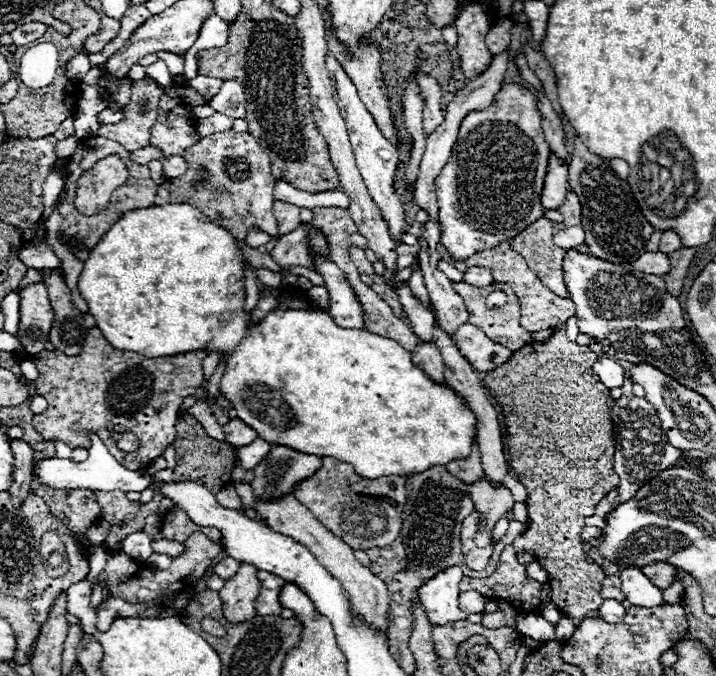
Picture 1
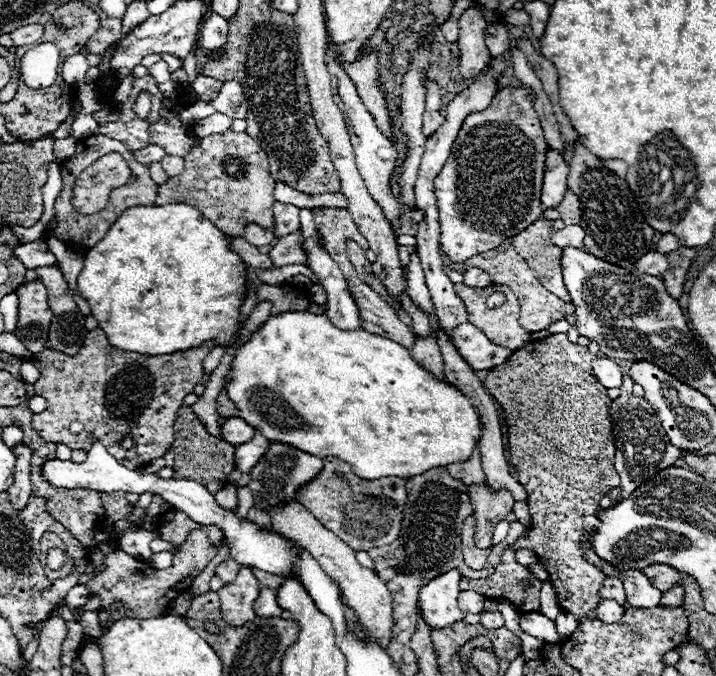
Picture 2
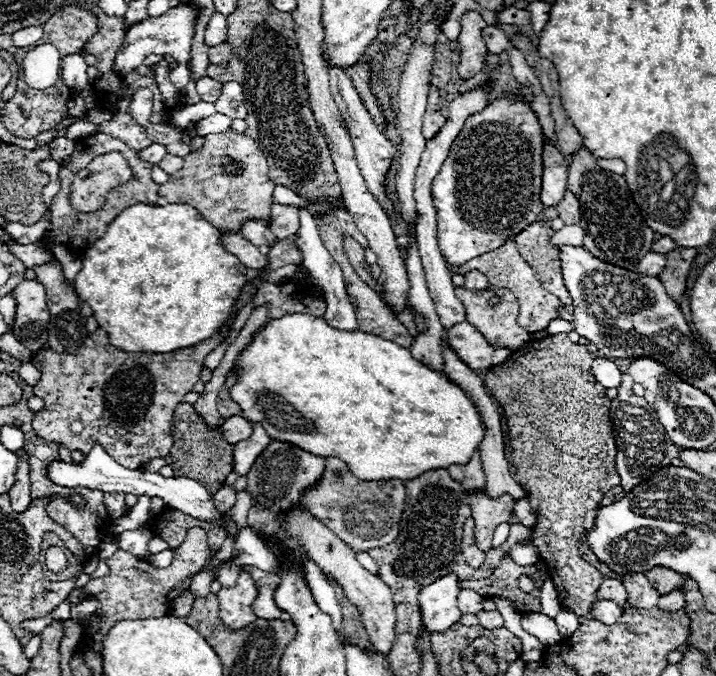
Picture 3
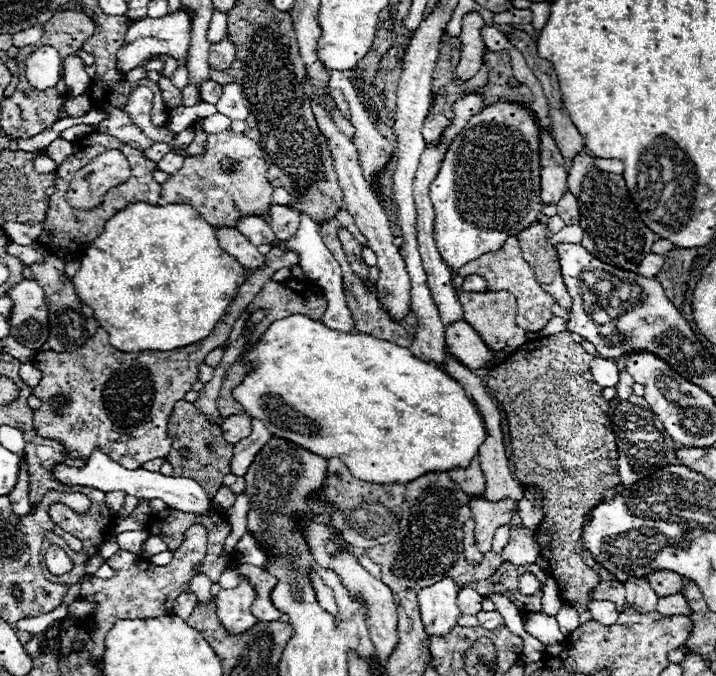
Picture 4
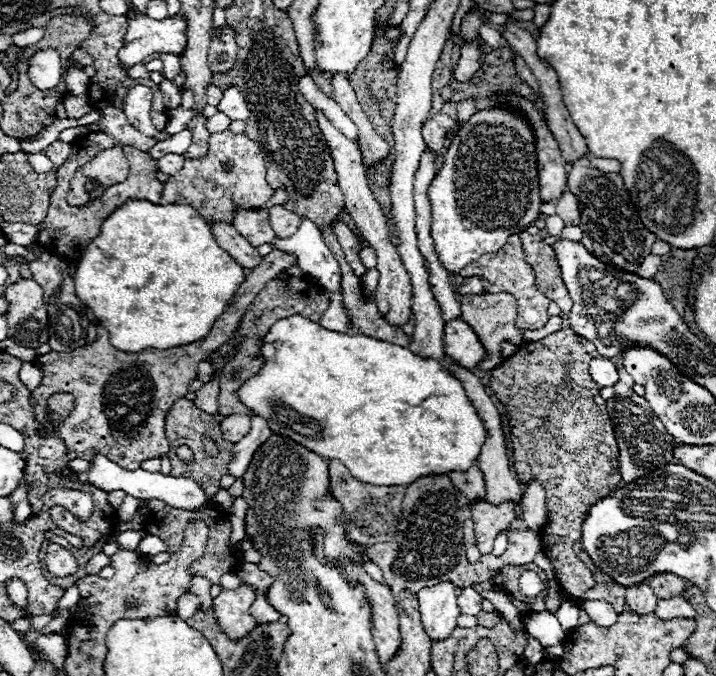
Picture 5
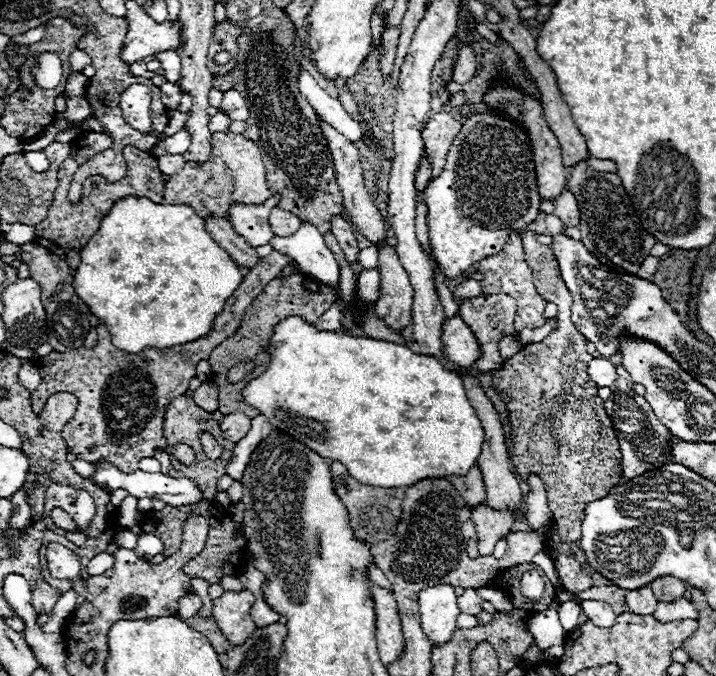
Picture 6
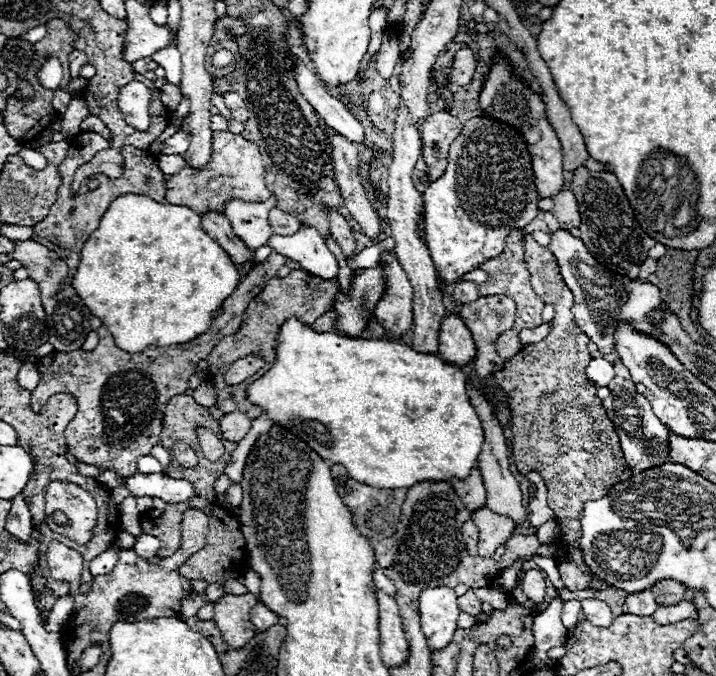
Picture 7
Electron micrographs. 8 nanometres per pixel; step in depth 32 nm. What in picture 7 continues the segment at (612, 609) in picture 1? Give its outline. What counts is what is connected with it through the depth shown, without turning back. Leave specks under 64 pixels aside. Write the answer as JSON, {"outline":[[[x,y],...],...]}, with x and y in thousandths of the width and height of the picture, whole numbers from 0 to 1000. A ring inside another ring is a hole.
{"outline":[[[821,885],[821,888],[813,888],[813,908],[818,911],[821,920],[827,920],[830,926],[844,926],[849,929],[855,920],[858,920],[858,908],[852,902],[852,896],[841,888],[832,888],[832,885]]]}

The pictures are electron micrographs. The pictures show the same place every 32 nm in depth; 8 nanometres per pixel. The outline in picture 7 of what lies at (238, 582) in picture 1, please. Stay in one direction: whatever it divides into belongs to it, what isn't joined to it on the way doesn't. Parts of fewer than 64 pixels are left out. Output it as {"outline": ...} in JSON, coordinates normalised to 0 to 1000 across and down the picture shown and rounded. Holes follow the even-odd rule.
{"outline":[[[349,876],[335,882],[313,879],[299,891],[299,920],[324,959],[335,959],[355,941],[355,923],[349,917],[349,899],[355,893],[358,882]]]}

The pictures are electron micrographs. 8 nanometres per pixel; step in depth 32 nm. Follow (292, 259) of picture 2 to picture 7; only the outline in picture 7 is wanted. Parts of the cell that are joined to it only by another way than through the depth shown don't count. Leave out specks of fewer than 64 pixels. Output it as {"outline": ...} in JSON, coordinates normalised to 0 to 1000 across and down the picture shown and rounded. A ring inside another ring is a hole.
{"outline":[[[380,373],[369,388],[358,391],[349,405],[332,420],[321,441],[313,444],[310,464],[293,479],[293,488],[260,509],[237,515],[204,515],[196,524],[182,524],[159,509],[156,494],[140,482],[140,506],[131,518],[73,521],[50,533],[56,550],[56,568],[45,580],[45,607],[56,609],[64,592],[81,580],[98,580],[109,592],[109,609],[89,636],[95,669],[112,683],[137,692],[165,692],[170,701],[190,698],[190,680],[207,675],[215,657],[223,657],[229,601],[237,589],[263,577],[263,562],[274,550],[274,538],[296,521],[296,515],[313,497],[332,491],[344,450],[366,432],[374,414],[399,391],[399,379]]]}

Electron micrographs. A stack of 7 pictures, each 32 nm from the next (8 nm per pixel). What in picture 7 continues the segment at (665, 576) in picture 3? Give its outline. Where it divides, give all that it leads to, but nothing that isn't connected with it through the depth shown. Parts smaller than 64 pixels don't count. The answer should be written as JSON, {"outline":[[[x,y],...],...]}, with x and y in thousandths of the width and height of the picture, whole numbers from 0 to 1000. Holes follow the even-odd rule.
{"outline":[[[922,858],[911,867],[911,876],[919,893],[947,893],[950,888],[955,888],[958,870],[944,858]]]}

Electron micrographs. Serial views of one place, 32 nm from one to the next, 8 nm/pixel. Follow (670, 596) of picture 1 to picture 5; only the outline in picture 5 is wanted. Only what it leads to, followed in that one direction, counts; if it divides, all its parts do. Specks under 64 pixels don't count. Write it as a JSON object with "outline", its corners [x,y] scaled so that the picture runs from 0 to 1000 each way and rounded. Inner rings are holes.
{"outline":[[[941,882],[933,888],[922,888],[919,899],[916,899],[919,911],[939,911],[939,914],[966,914],[969,911],[969,899],[961,893],[961,888],[955,882]]]}

